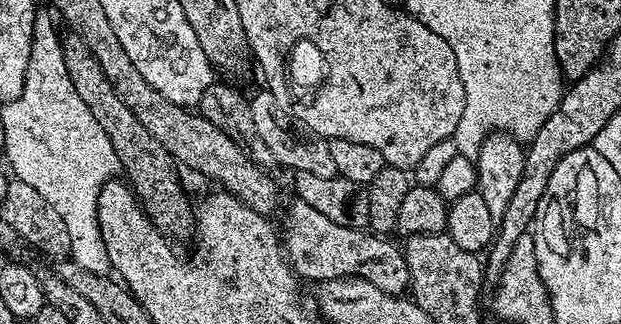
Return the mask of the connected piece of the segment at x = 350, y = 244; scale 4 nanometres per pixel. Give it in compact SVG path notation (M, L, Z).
M297 199L291 201L290 210L286 213L284 252L291 269L303 282L363 277L385 293L402 295L409 290L410 268L405 252L399 246L397 249L388 241L390 239L366 229L340 227L340 223L332 223L332 219L320 215L320 211L313 207L308 207L308 203Z

